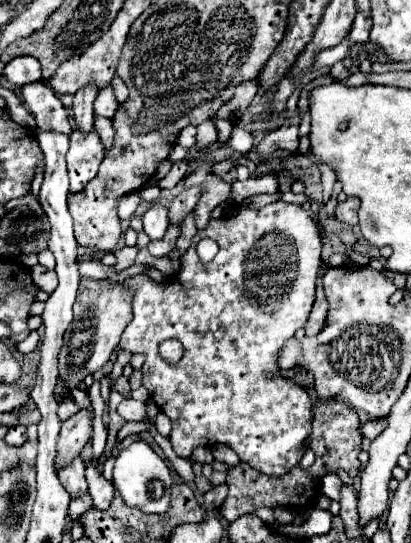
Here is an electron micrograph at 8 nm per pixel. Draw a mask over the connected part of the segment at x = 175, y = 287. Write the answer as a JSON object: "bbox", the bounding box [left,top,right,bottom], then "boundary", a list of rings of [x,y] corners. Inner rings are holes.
{"bbox":[119,200,321,474],"boundary":[[[283,200],[279,202],[273,202],[273,204],[267,204],[263,206],[261,210],[253,210],[253,208],[243,208],[243,206],[237,206],[233,204],[229,208],[229,212],[217,220],[209,220],[207,228],[205,230],[199,230],[189,246],[189,250],[179,258],[181,262],[181,268],[177,272],[177,276],[171,280],[171,282],[165,282],[165,284],[157,284],[153,282],[149,276],[145,274],[137,274],[137,276],[131,276],[127,278],[125,282],[121,282],[125,288],[129,288],[133,292],[133,320],[129,322],[129,326],[123,330],[123,336],[119,340],[119,350],[127,350],[127,352],[137,352],[137,354],[143,354],[145,356],[145,362],[143,362],[143,386],[149,390],[149,396],[155,400],[155,404],[159,406],[161,412],[165,412],[171,422],[173,422],[173,432],[169,436],[171,444],[173,444],[173,450],[177,456],[181,458],[189,458],[193,448],[197,446],[213,446],[213,444],[227,444],[229,448],[233,448],[239,458],[243,462],[247,462],[249,466],[253,466],[255,470],[263,472],[263,474],[285,474],[289,472],[293,466],[297,466],[297,462],[301,460],[305,448],[301,446],[303,440],[309,436],[311,432],[311,410],[313,410],[313,402],[311,402],[311,396],[305,388],[297,386],[295,382],[287,380],[285,376],[281,376],[281,370],[277,366],[277,358],[279,358],[279,350],[283,348],[283,344],[287,340],[293,338],[293,334],[305,326],[307,318],[309,318],[309,312],[311,312],[311,306],[313,306],[313,300],[315,300],[315,282],[317,282],[317,270],[319,270],[319,264],[321,264],[321,236],[319,236],[319,228],[317,228],[317,222],[309,216],[307,210],[303,210],[299,204],[287,204]],[[201,238],[213,238],[217,244],[219,244],[219,252],[217,256],[209,262],[209,264],[203,264],[195,252],[195,246]],[[167,338],[175,338],[175,340],[181,340],[183,344],[183,358],[169,366],[167,362],[161,360],[159,352],[157,352],[157,346],[167,340]]]}

